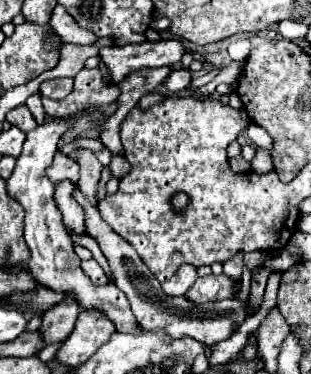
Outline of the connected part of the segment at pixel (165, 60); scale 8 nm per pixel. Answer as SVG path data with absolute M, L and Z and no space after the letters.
M179 38L145 42L145 44L127 44L125 48L101 48L103 62L109 68L111 82L121 82L129 72L139 68L157 68L171 66L181 60L185 54L185 42Z

